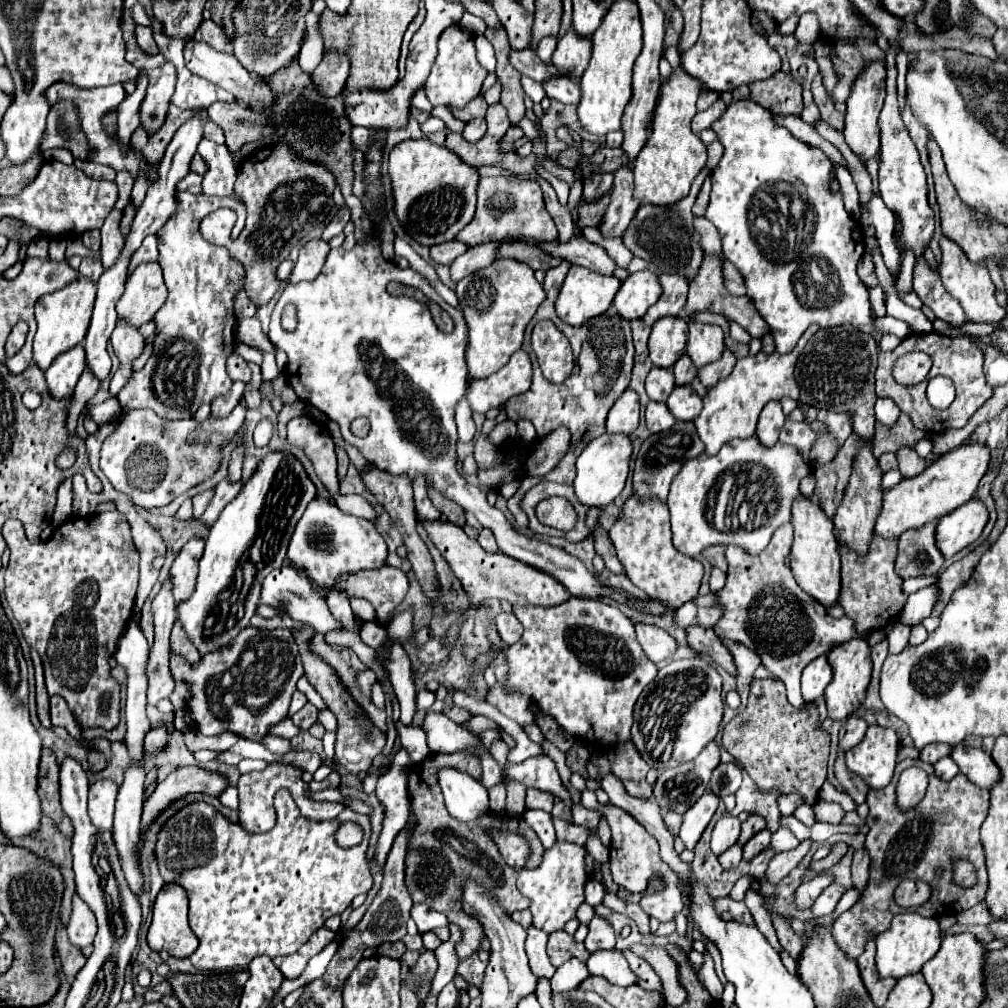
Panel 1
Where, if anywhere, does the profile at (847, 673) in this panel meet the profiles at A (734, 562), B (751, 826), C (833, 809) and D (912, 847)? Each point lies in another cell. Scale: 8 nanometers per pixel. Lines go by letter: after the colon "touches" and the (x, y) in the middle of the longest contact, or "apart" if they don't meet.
A: touches (839, 643)
B: apart
C: apart
D: apart

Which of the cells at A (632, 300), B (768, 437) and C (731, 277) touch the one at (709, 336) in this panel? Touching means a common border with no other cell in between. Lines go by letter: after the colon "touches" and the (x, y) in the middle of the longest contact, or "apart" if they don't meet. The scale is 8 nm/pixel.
A: apart
B: apart
C: apart

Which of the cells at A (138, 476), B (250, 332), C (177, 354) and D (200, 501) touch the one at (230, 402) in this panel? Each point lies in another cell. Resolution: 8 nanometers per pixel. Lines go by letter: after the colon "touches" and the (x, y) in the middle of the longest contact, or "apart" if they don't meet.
A: touches (224, 416)
B: apart
C: touches (222, 393)
D: apart

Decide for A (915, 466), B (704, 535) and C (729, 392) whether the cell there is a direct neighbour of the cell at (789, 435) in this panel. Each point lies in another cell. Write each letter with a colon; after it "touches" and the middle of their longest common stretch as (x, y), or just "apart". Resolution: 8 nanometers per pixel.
A: apart
B: touches (789, 444)
C: apart

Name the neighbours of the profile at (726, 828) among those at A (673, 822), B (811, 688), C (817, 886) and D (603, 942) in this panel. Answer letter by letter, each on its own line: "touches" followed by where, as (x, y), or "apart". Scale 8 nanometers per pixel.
A: apart
B: apart
C: apart
D: apart

